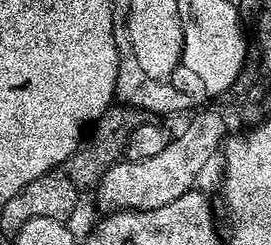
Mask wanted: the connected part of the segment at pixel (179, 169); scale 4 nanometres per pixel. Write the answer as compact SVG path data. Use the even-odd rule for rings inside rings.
M199 112L183 128L183 133L172 135L169 146L145 162L120 162L113 165L97 185L99 204L108 213L120 210L144 212L167 206L173 198L192 191L195 179L207 168L207 163L220 151L227 132L227 120L219 112Z

